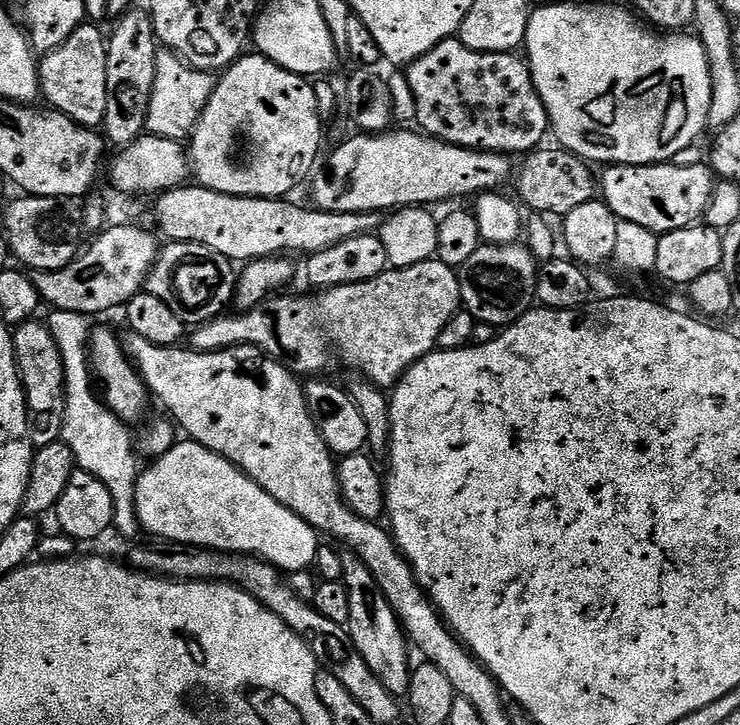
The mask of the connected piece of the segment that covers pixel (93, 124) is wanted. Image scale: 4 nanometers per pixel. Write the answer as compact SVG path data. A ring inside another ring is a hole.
M85 22L54 50L39 57L40 96L48 99L49 109L61 112L75 124L89 130L96 130L104 123L107 106L106 64L108 40L99 32L97 25Z

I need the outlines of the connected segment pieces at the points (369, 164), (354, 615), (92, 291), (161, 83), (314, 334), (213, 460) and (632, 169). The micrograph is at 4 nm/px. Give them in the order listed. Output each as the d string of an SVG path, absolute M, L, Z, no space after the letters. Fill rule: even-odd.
M392 131L355 134L345 144L338 145L332 157L328 161L325 159L311 177L311 203L322 212L384 214L413 206L433 206L459 196L475 198L499 189L499 184L506 183L508 175L509 180L513 175L514 164L512 168L508 161L511 159L503 152L459 148L419 131Z
M351 550L340 552L342 558L343 583L348 587L350 594L350 618L346 625L350 638L354 638L354 646L358 646L358 654L366 658L366 666L374 670L374 674L390 690L390 694L397 698L409 695L412 687L413 665L408 665L410 645L408 637L404 635L404 628L396 611L390 606L386 594L378 586L374 574Z
M131 222L117 228L105 227L91 241L93 244L62 270L36 272L34 281L41 301L49 309L70 310L89 318L111 308L123 309L145 287L148 272L158 255L155 238L146 229L135 226Z
M157 51L154 70L153 94L149 102L147 131L154 136L165 136L171 140L183 141L191 137L200 121L206 102L210 102L216 80L213 73L200 72L185 64L174 52Z
M439 258L418 262L418 266L409 268L389 267L388 271L378 274L378 278L312 294L316 296L284 295L288 294L273 295L249 312L240 312L236 316L221 314L215 320L195 325L190 332L191 347L197 352L221 352L224 348L248 344L300 378L327 373L324 371L332 364L333 348L340 355L341 362L357 368L360 371L357 373L368 383L377 384L383 390L391 390L408 369L436 348L442 326L446 326L446 322L450 322L450 318L454 318L454 314L462 308L457 269L443 264Z
M184 438L165 456L155 457L149 464L152 465L136 477L136 513L141 529L157 536L157 541L254 556L284 574L303 572L315 565L316 552L321 546L316 529L282 506L282 502L270 498L258 482L249 478L237 464L214 454L214 450L202 446L197 440Z
M674 162L614 164L605 167L603 172L598 180L598 188L616 219L646 226L657 234L691 228L703 221L712 189L718 183L711 167L704 162L690 166L678 166Z

